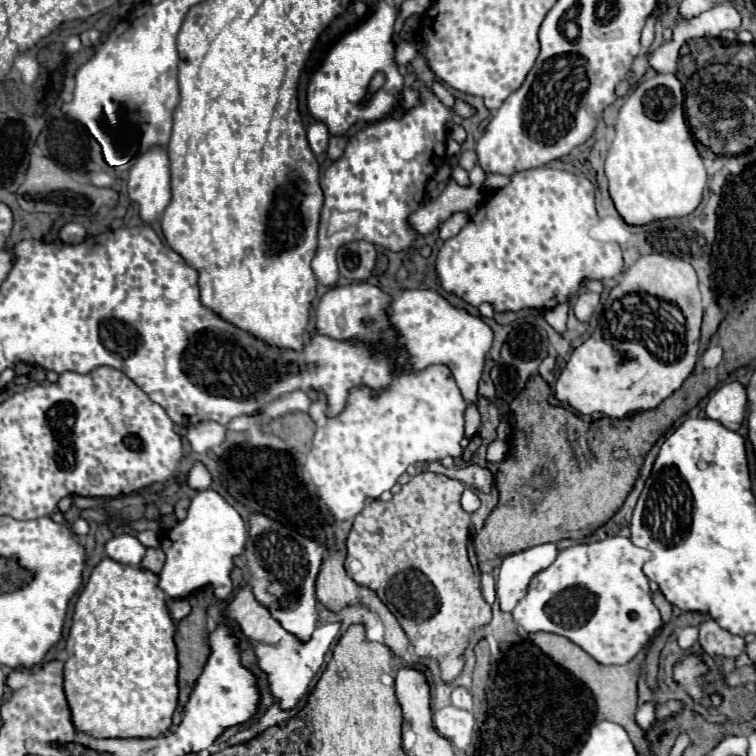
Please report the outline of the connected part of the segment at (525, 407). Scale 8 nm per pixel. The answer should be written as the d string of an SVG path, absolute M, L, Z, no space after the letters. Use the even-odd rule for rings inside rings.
M698 367L682 385L684 389L674 391L662 405L618 421L616 425L610 423L608 417L588 425L562 407L550 407L548 383L540 375L530 377L526 383L528 389L512 401L512 423L516 425L512 425L508 437L510 453L500 463L496 475L500 503L486 519L482 531L474 537L480 571L490 573L500 565L500 557L506 553L518 553L560 539L582 539L590 529L604 525L622 507L638 479L644 455L658 437L704 397L704 389L710 391L722 379L718 369L714 369L714 375L710 371L712 369ZM680 405L684 405L684 409L680 409ZM620 445L630 451L626 461L616 461L612 457L612 449Z

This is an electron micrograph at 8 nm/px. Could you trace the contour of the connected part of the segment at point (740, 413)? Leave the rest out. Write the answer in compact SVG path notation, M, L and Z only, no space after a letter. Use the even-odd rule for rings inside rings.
M732 381L710 395L706 405L706 417L720 421L730 431L738 431L746 417L746 407L746 389L738 381Z

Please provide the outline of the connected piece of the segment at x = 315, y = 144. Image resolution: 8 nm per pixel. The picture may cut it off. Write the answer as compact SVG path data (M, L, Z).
M316 121L308 127L308 145L310 145L314 155L320 155L320 153L326 151L328 139L330 139L330 135L328 135L328 129L326 129L324 123Z

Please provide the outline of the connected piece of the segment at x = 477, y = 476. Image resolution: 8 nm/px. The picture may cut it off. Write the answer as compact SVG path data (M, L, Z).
M428 463L426 465L428 471L434 471L434 473L442 473L450 479L458 479L462 481L464 485L472 487L472 489L478 489L482 493L490 493L492 485L494 485L494 475L490 469L482 469L478 465L466 465L466 467L454 467L454 469L446 469L442 467L440 463Z

